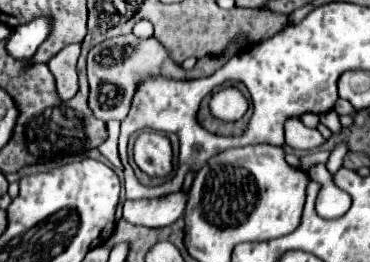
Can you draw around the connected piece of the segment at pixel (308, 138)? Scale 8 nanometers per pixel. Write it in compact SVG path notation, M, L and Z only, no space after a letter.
M292 118L284 124L286 132L286 144L296 148L296 150L312 150L316 146L322 146L324 138L318 130L306 128L298 118Z

